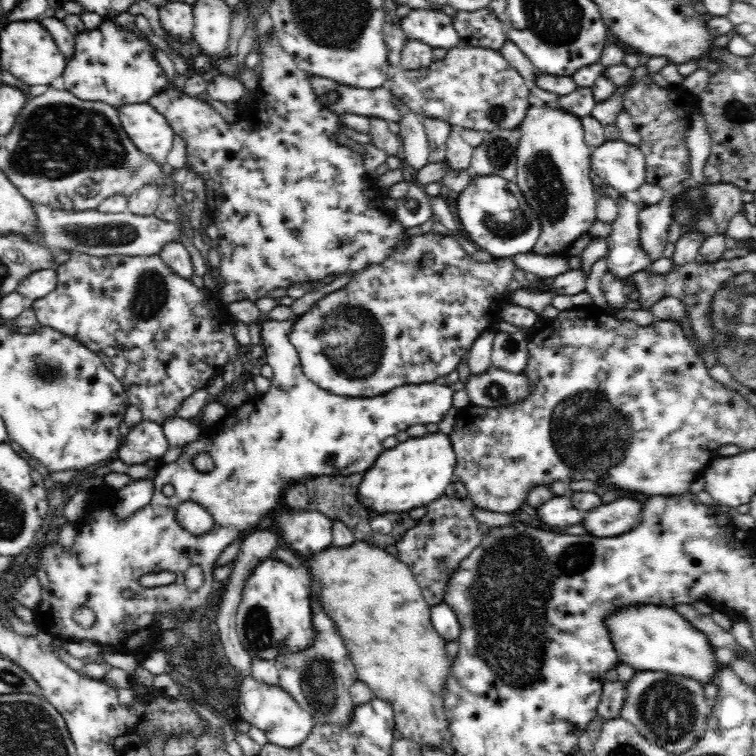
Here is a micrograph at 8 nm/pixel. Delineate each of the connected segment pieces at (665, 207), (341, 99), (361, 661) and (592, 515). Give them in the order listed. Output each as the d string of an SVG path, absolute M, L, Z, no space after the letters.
M674 192L666 194L662 202L646 206L638 214L640 248L646 252L650 260L660 260L664 246L668 244L666 232L668 226L672 224L672 200L674 200Z
M310 76L310 84L324 106L330 106L336 114L358 114L368 118L384 118L390 122L402 120L400 108L394 102L394 94L384 86L376 90L362 90L354 86L340 86L338 82Z
M352 544L348 548L326 548L318 554L306 558L310 562L310 572L322 586L322 608L336 622L346 648L350 650L350 660L356 666L358 682L366 682L376 698L388 702L394 712L394 728L402 732L404 738L438 750L450 750L450 724L444 712L444 684L452 678L454 660L448 656L444 640L430 622L430 604L422 596L422 588L412 574L412 570L386 554L384 548L372 544Z
M618 498L610 504L598 506L596 510L588 512L584 518L584 526L596 538L616 538L642 526L642 510L644 506L638 500Z

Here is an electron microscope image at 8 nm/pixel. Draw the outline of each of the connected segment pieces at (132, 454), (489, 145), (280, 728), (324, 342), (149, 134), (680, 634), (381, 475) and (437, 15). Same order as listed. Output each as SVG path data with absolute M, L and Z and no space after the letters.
M142 420L136 426L132 426L128 434L120 440L118 460L128 466L156 462L156 460L162 462L168 448L170 446L162 434L160 424Z
M496 128L486 132L482 144L474 148L470 172L478 176L502 176L514 182L518 174L516 150L520 138L522 134L518 128Z
M242 680L240 684L240 694L238 694L238 710L240 716L250 722L252 726L260 728L266 732L270 744L276 746L284 746L284 748L294 748L300 746L308 734L312 732L314 726L314 718L308 710L304 710L290 692L286 692L284 688L280 688L280 684L276 686L268 686L264 682L258 680Z
M430 230L428 234L408 238L386 262L364 268L350 278L344 290L336 290L314 302L302 316L296 316L288 340L300 354L304 374L332 396L374 398L400 386L436 382L454 372L466 350L484 332L492 332L494 318L500 316L504 306L506 286L516 270L518 266L512 258L478 262L452 236Z
M126 104L118 108L122 130L130 142L158 166L168 166L168 154L174 146L174 130L166 118L146 104Z
M636 604L622 606L604 618L604 628L608 630L618 660L632 666L632 670L664 670L688 678L696 678L700 684L714 682L718 664L716 650L708 642L706 634L694 628L684 616L674 608L664 608L656 604Z
M436 432L426 438L410 438L408 442L400 442L396 448L384 450L384 454L380 454L376 464L364 474L360 482L358 500L362 506L374 510L380 516L388 516L390 512L410 512L414 508L426 508L430 502L436 502L440 496L446 494L454 470L456 470L456 456L448 436Z
M414 8L408 16L402 18L400 26L410 42L426 42L430 48L452 50L458 48L460 34L454 28L452 16L442 10L430 8Z

